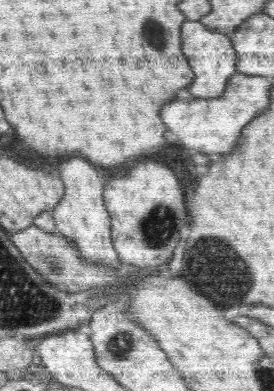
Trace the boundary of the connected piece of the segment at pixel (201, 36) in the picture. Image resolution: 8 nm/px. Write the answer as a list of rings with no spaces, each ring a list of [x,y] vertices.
[[[186,20],[181,27],[182,52],[188,59],[188,64],[194,71],[194,80],[185,89],[176,92],[176,100],[196,100],[220,98],[224,96],[224,90],[228,79],[238,74],[236,71],[236,51],[230,43],[230,38],[224,32],[208,29],[200,21]]]

